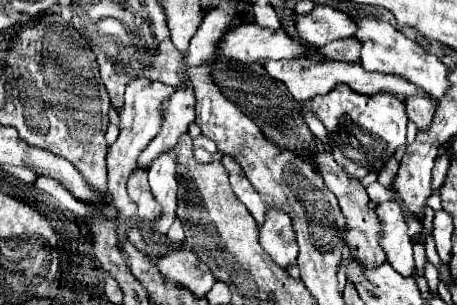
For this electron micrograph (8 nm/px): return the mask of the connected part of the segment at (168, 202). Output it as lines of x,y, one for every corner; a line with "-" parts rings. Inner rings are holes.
162,152
156,160
152,160
148,168
148,182
154,198
162,204
162,216
154,224
156,232
166,234
176,218
178,206
178,178
176,178
176,152

